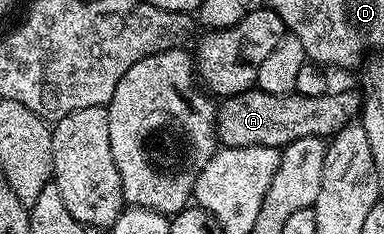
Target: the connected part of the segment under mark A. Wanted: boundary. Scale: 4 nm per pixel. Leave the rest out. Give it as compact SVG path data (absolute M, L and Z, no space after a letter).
M258 88L247 90L243 94L235 94L232 98L222 99L218 103L215 116L215 132L218 141L224 147L229 146L273 146L282 148L293 144L293 140L301 140L305 136L313 136L324 140L330 139L341 128L352 125L360 117L363 109L363 95L358 89L339 90L336 94L314 92L299 94L270 94Z

